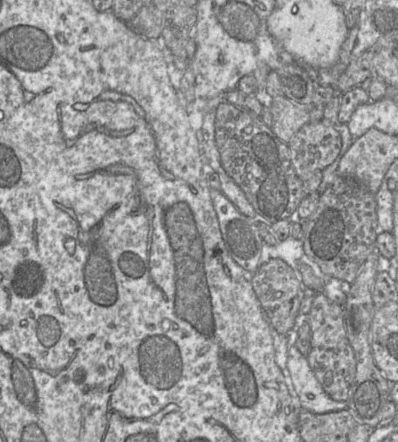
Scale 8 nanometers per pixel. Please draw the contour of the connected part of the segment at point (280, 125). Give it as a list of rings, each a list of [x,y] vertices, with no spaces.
[[[285,95],[273,98],[270,104],[273,117],[271,130],[278,139],[288,144],[296,132],[310,123],[312,107],[298,105]]]

